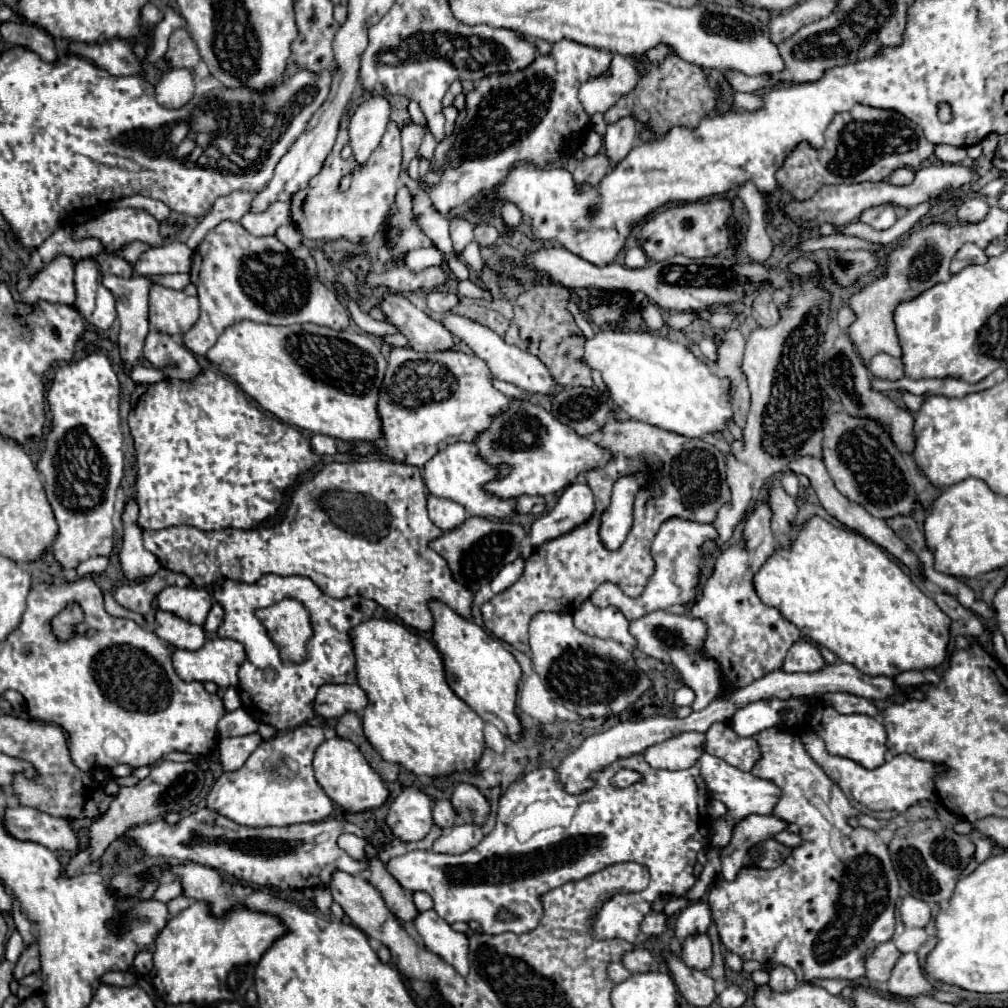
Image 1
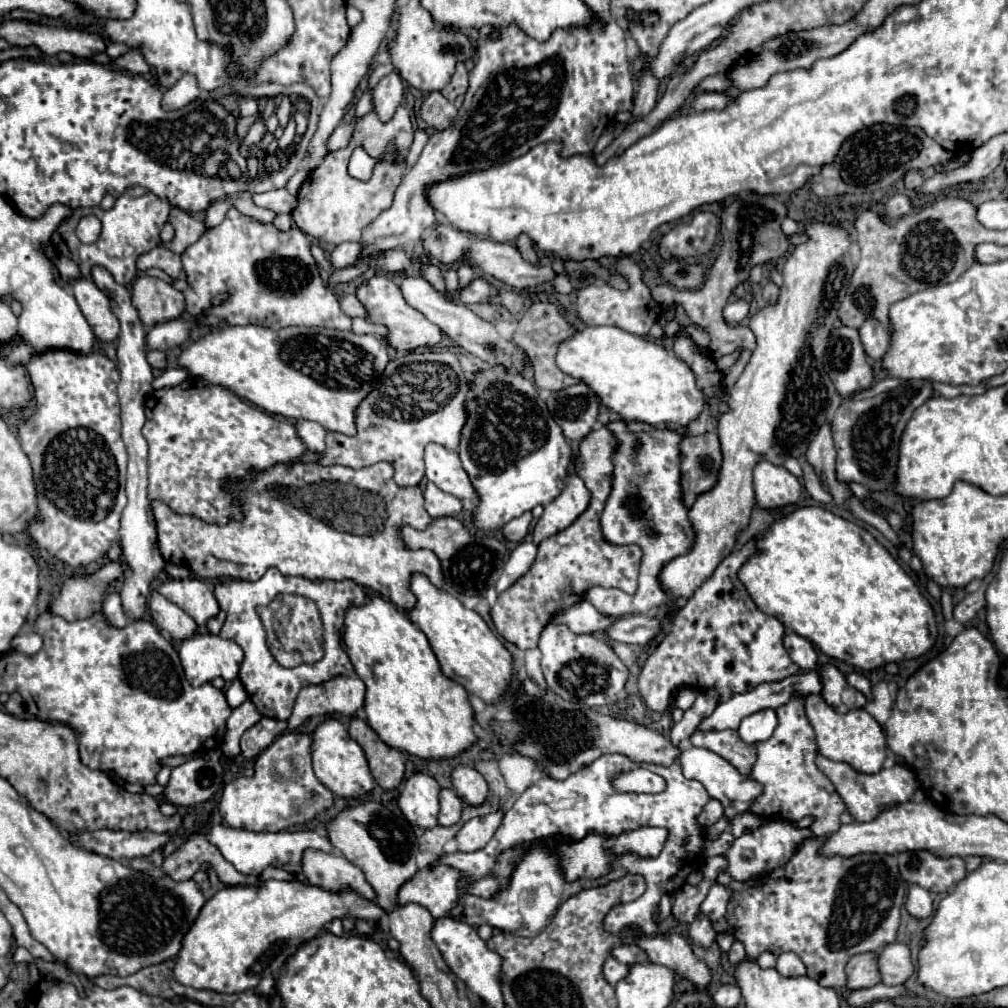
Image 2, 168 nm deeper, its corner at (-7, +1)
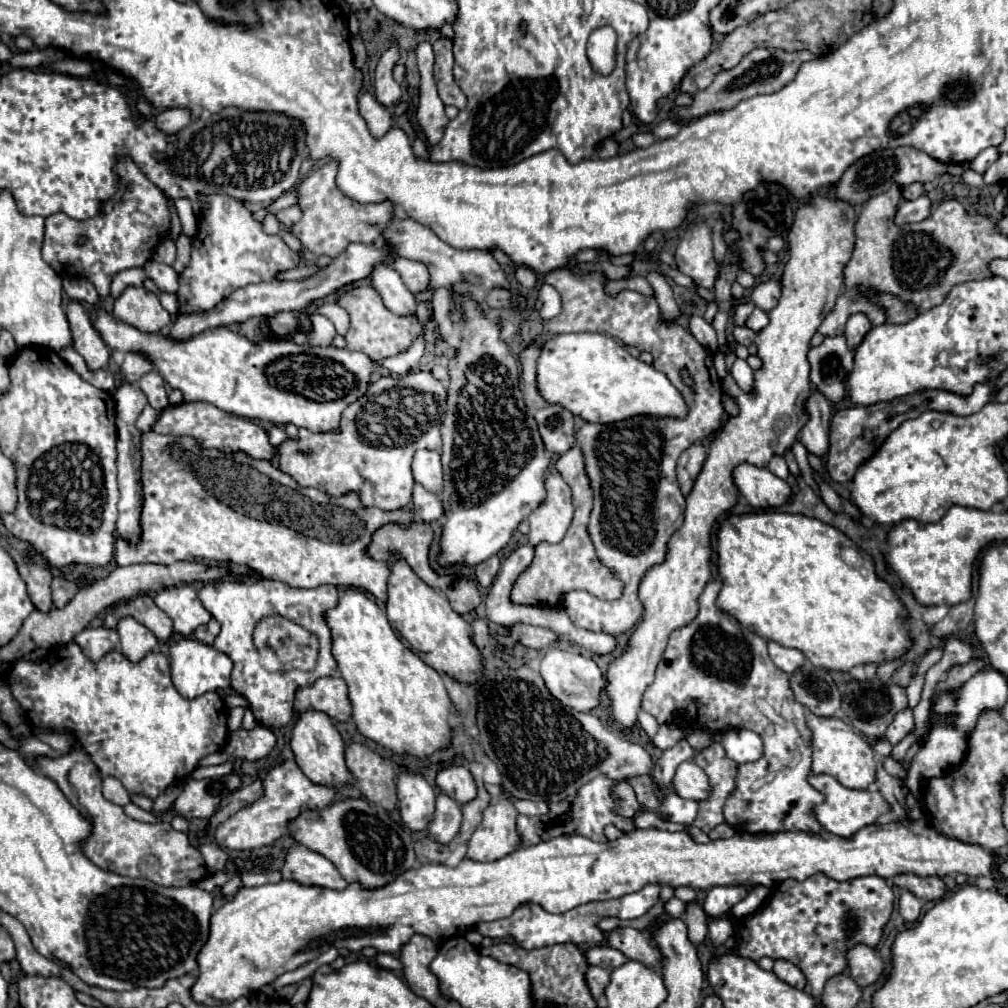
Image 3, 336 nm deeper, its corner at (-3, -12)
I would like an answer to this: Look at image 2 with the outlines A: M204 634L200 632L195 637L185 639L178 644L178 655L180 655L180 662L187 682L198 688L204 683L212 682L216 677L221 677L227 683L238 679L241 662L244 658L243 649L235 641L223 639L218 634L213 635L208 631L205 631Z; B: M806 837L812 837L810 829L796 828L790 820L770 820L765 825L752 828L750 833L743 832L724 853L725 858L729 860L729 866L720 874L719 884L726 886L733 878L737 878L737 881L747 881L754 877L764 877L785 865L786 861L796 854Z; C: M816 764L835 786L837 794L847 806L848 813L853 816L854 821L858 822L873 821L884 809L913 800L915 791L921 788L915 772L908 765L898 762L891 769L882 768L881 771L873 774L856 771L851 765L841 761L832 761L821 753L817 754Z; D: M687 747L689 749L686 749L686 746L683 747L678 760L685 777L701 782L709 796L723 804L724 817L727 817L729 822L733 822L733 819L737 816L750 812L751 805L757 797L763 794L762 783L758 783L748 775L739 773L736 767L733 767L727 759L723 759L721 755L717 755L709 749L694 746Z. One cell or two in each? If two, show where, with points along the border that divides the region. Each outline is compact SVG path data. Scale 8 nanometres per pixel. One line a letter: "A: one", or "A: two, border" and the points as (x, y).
A: one
B: one
C: one
D: one

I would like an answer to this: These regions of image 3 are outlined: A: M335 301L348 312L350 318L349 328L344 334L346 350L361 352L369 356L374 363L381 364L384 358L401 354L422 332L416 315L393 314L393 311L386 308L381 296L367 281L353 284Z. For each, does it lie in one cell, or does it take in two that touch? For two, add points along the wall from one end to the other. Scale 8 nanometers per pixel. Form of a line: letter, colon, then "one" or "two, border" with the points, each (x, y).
A: one

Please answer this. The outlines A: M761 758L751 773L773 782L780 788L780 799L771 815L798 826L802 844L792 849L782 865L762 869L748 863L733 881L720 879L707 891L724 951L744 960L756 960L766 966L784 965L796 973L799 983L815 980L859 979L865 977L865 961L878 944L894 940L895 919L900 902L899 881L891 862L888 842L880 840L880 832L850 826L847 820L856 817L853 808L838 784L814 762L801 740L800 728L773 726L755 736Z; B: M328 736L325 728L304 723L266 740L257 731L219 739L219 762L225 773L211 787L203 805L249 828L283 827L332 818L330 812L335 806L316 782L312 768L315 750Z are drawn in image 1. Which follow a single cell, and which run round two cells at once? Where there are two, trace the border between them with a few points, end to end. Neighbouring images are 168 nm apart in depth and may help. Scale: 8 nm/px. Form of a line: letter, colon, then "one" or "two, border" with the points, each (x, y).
A: one
B: two, border (263, 741), (251, 752), (238, 769), (225, 772)

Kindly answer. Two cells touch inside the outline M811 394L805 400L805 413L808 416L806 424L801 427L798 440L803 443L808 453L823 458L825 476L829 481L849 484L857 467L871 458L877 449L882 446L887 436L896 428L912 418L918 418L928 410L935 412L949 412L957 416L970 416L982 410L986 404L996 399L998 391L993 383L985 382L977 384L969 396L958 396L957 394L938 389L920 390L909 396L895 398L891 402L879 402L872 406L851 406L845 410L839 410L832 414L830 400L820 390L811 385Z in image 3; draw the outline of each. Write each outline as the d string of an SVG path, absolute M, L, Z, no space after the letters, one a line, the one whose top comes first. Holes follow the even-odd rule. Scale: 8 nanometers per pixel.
M985 382L977 384L969 396L958 396L957 394L938 389L920 390L909 396L895 398L891 402L879 402L872 406L851 406L845 410L834 412L830 422L829 449L826 451L824 461L825 476L829 481L849 484L853 475L857 472L857 467L871 458L877 449L882 446L887 436L896 428L912 418L918 418L928 410L935 412L949 412L957 416L970 416L982 410L986 404L996 399L998 391L993 383Z
M811 385L811 390L809 398L805 400L805 413L808 419L801 427L798 440L803 443L808 453L823 458L829 449L832 408L830 400L815 385Z

